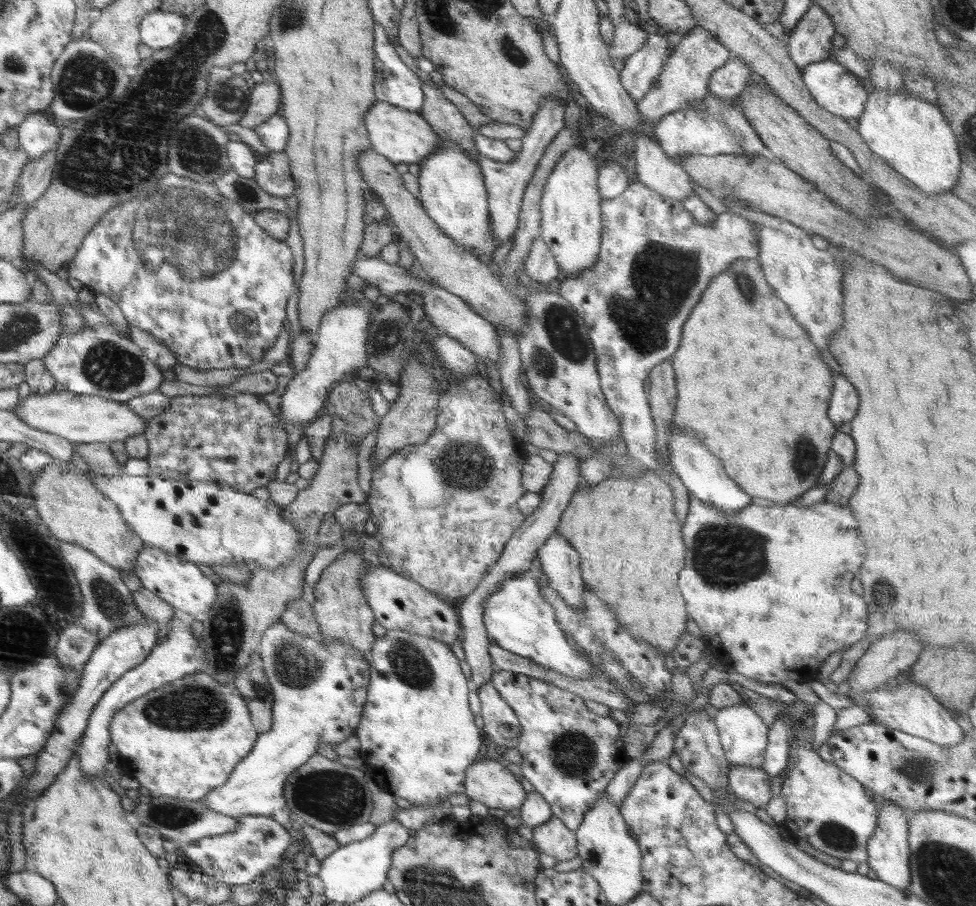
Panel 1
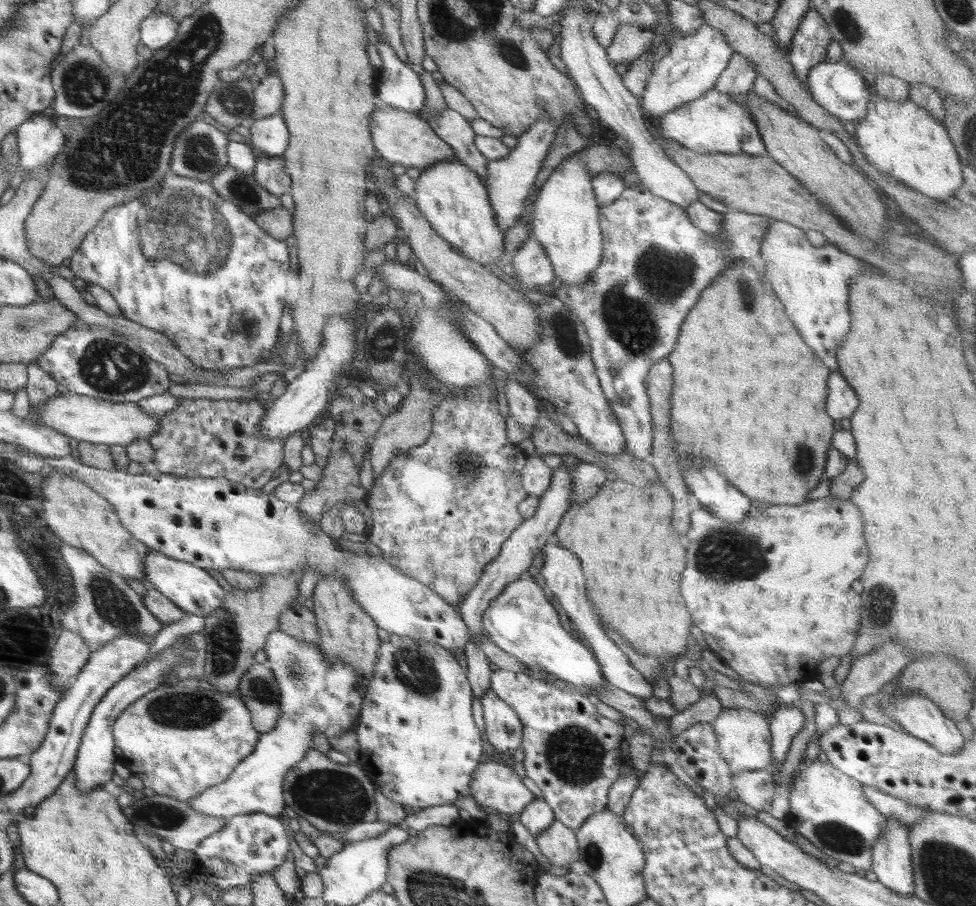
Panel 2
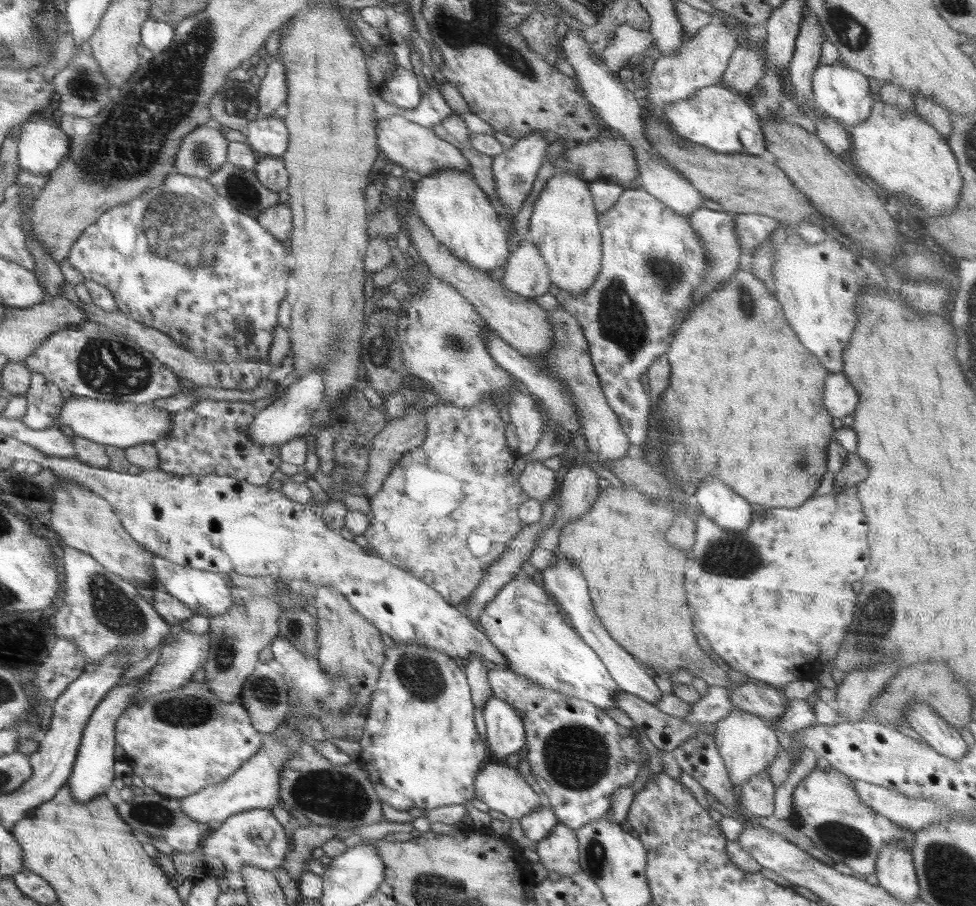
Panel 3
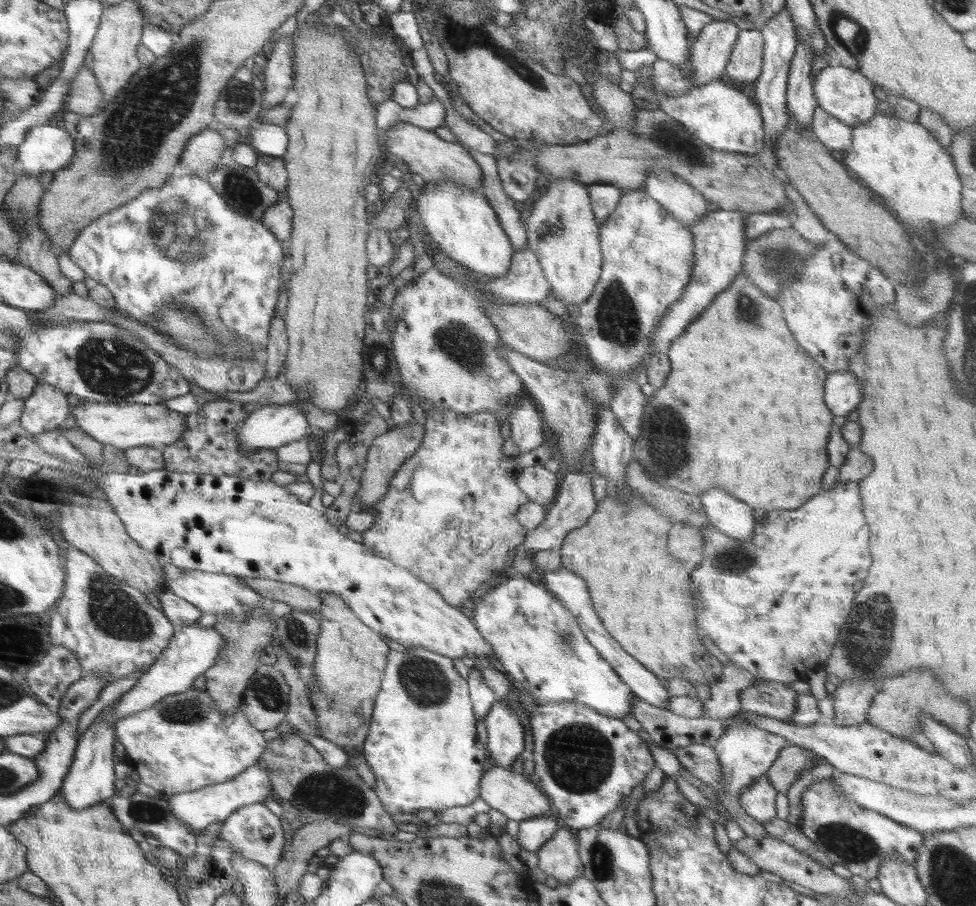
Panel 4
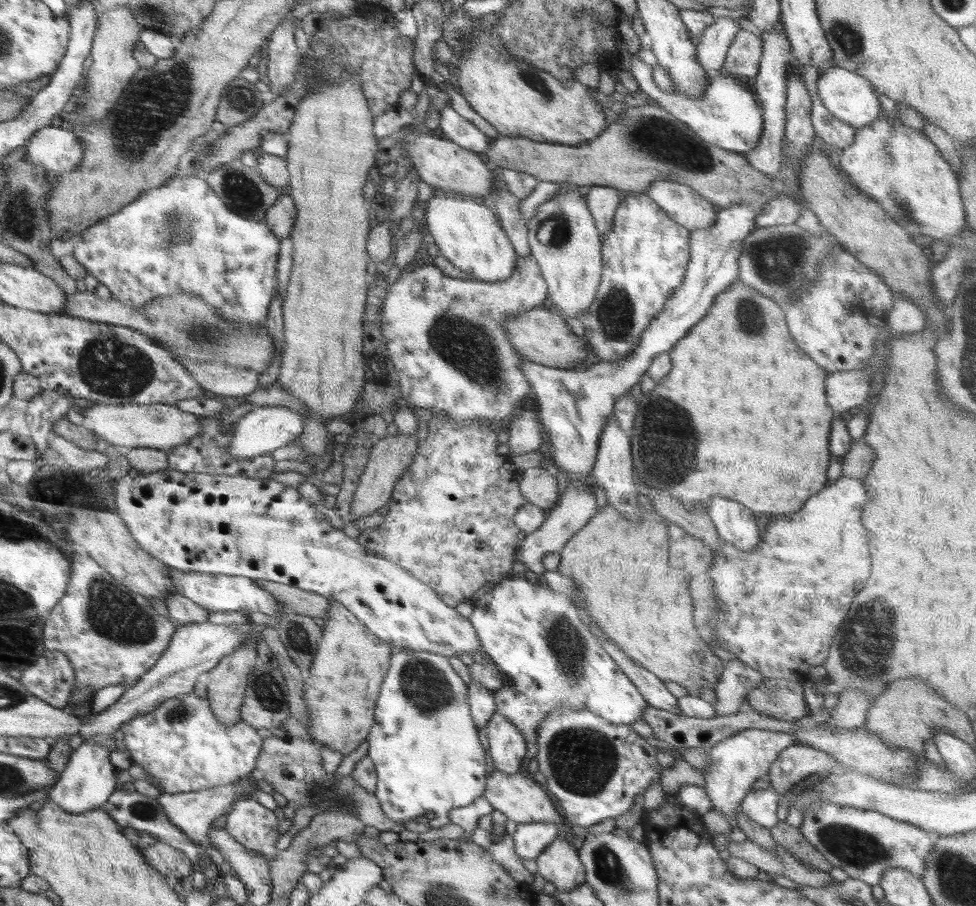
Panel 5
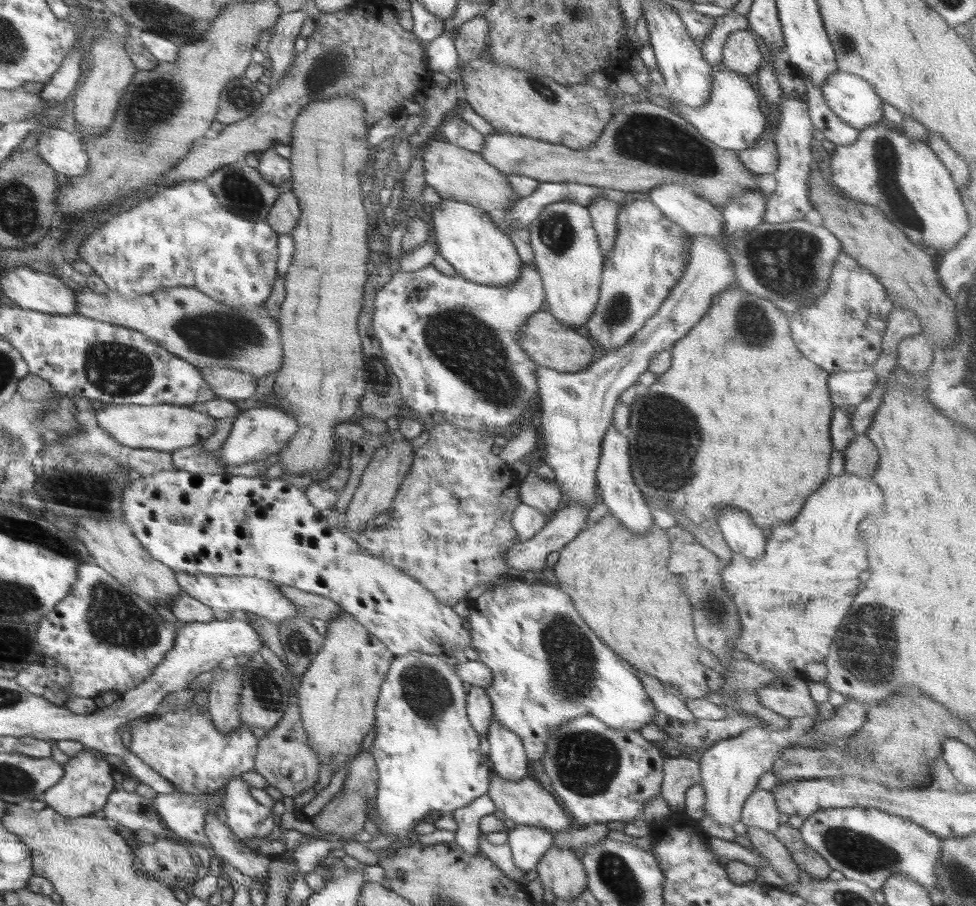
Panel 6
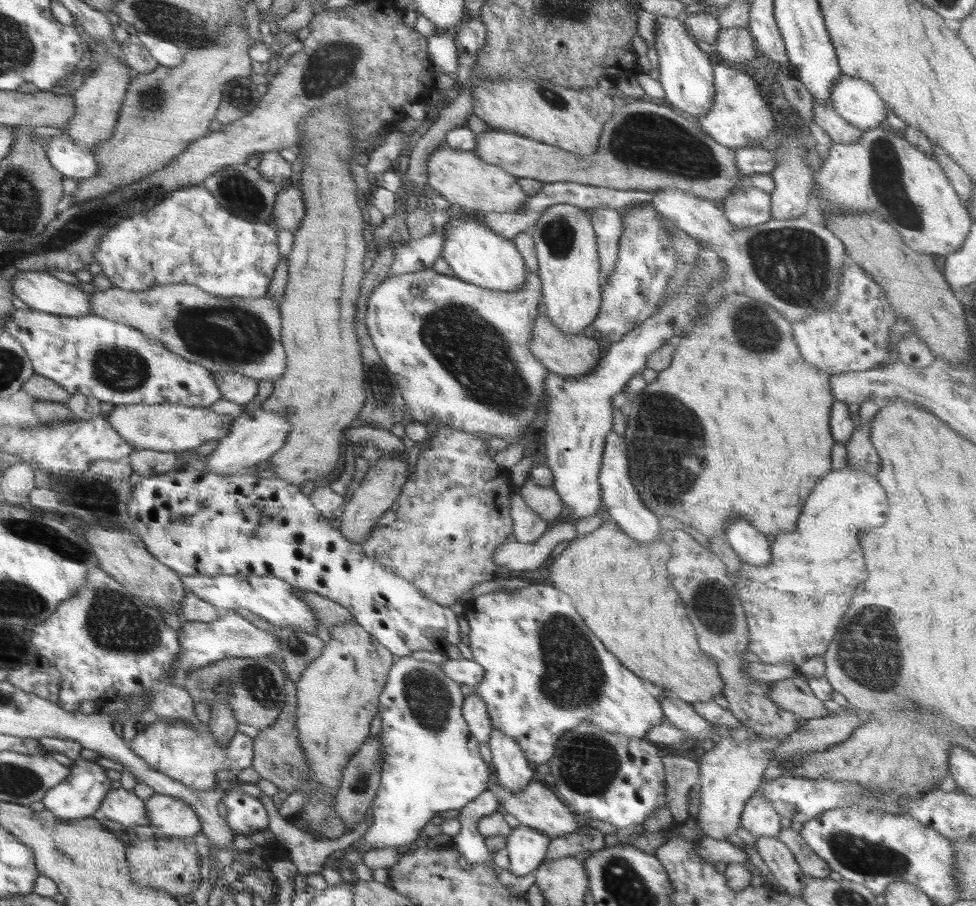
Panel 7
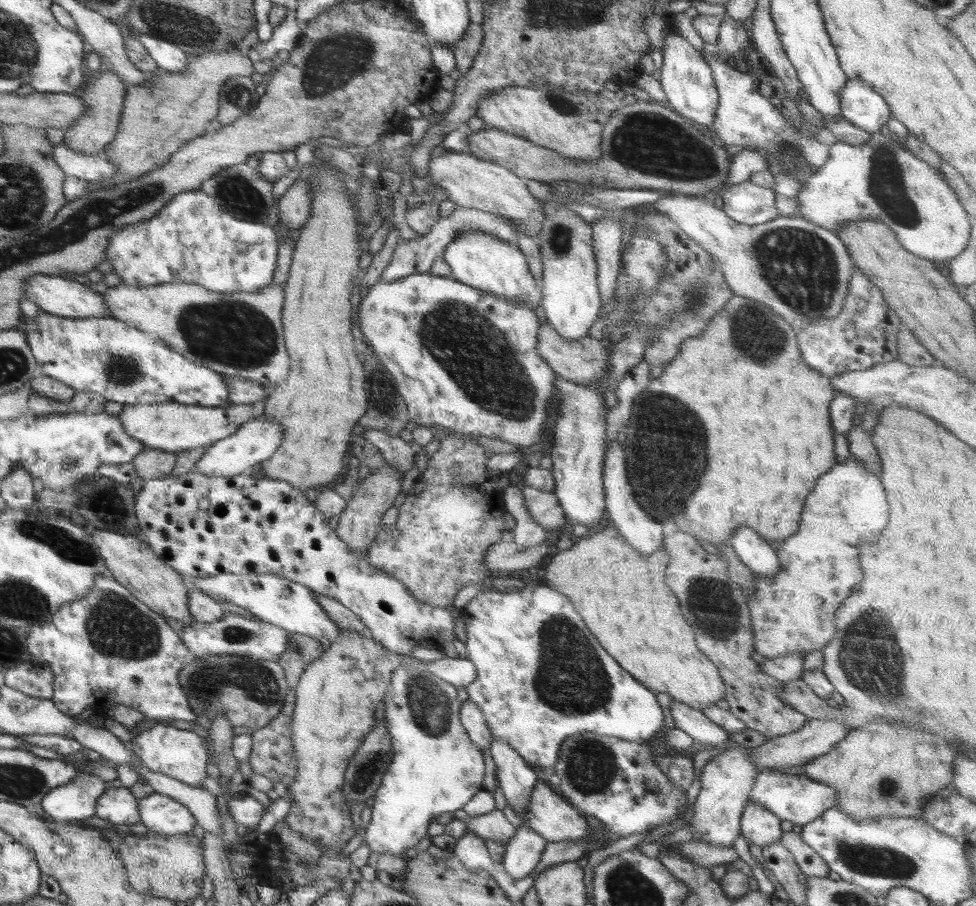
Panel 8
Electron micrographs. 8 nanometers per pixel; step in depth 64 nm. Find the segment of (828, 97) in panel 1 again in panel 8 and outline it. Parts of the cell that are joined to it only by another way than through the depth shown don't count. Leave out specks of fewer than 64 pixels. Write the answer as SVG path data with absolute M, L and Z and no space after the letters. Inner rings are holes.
M848 80L840 93L842 118L854 126L877 132L893 118L886 100L866 82Z

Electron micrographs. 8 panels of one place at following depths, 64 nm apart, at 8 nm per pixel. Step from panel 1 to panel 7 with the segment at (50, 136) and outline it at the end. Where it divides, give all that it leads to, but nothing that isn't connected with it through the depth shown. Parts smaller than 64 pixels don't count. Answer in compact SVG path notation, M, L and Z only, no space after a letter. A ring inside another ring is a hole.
M66 132L50 138L43 148L52 167L65 177L74 180L94 179L101 170L92 152L74 144Z

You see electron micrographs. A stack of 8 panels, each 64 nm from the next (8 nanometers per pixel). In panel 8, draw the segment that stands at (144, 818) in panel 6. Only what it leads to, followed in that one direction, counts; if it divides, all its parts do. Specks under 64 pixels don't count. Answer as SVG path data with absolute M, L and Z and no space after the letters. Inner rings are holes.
M110 788L98 798L97 810L94 814L106 822L115 824L134 824L140 822L137 799L129 788Z

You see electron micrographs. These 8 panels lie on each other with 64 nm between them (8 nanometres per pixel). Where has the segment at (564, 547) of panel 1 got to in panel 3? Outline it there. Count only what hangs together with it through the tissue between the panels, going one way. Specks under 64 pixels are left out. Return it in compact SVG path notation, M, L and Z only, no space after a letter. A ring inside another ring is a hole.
M558 548L554 550L558 554L558 562L546 567L541 573L544 575L544 584L542 588L560 603L560 606L568 613L572 626L584 642L598 654L602 663L606 665L608 673L612 679L618 683L618 687L627 693L638 695L642 700L652 703L654 700L660 700L662 692L656 685L653 677L653 671L641 662L634 659L624 648L621 648L615 640L608 636L604 630L604 625L599 615L595 613L592 599L589 596L589 589L585 582L584 576L580 573L580 568L567 562Z

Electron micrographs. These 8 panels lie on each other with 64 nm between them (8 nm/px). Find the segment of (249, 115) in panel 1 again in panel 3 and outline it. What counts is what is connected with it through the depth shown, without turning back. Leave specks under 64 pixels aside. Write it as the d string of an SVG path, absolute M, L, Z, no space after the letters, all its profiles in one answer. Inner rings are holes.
M267 60L266 76L258 88L259 118L268 118L287 100L286 68L280 60Z

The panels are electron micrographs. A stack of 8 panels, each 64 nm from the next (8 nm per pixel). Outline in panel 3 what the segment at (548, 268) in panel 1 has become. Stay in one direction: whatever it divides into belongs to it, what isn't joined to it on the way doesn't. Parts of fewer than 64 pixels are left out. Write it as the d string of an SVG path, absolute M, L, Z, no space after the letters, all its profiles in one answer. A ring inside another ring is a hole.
M524 240L512 249L511 254L504 273L499 276L502 288L530 300L544 296L552 282L540 250L532 242Z

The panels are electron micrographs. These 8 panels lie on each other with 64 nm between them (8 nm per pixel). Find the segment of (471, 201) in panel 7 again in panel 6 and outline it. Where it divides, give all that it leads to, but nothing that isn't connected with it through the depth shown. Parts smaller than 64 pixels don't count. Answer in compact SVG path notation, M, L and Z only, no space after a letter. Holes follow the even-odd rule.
M439 139L426 144L422 159L426 184L435 188L442 199L466 202L486 211L511 208L520 199L520 195L508 182L507 175L487 164L479 152L466 150Z

